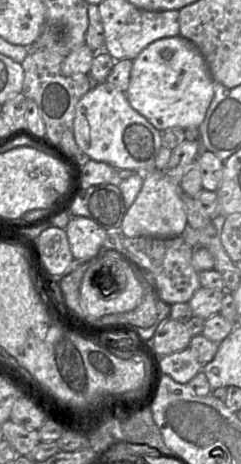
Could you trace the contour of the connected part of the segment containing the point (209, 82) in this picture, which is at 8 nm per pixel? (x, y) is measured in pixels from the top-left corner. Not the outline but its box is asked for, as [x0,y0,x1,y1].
[125,36,214,130]

